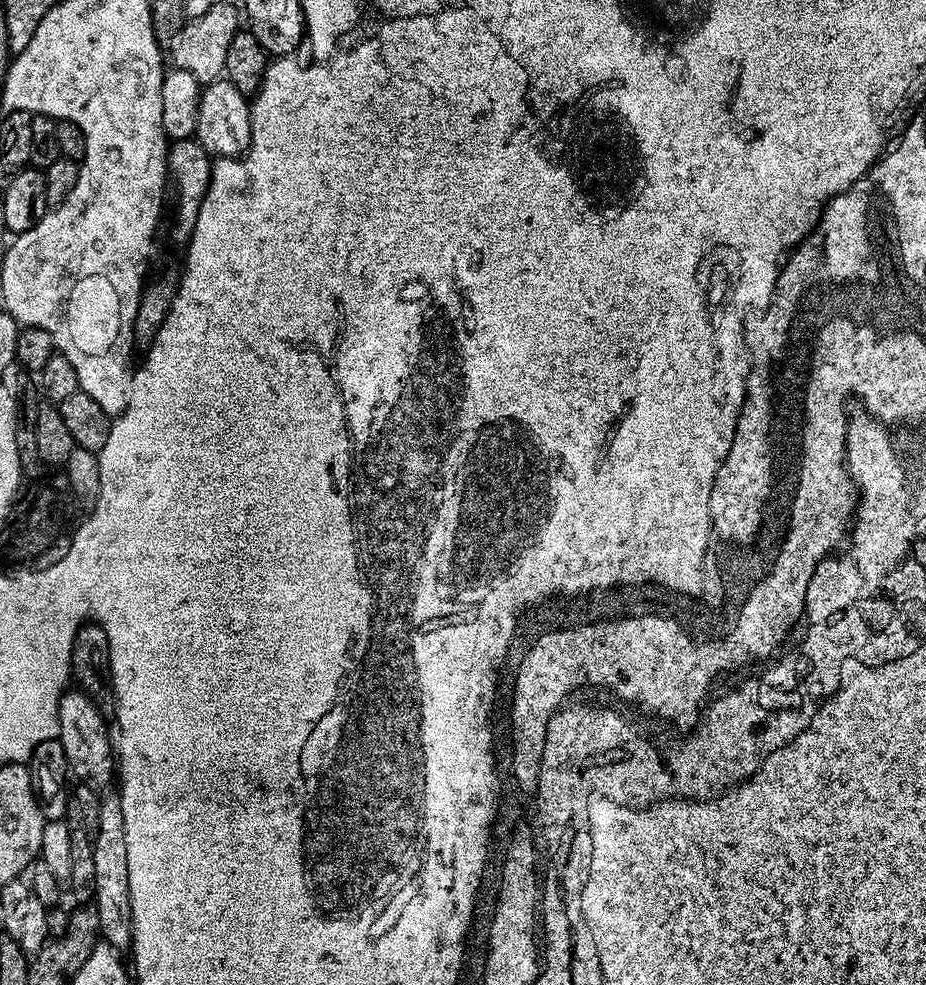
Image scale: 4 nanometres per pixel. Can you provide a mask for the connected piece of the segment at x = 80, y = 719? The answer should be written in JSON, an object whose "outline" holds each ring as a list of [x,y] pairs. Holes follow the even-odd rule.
{"outline":[[[81,690],[65,691],[58,706],[58,722],[62,750],[66,750],[69,773],[76,776],[81,785],[95,790],[104,790],[113,783],[118,772],[118,760],[114,755],[114,740],[108,737],[109,721],[104,720],[91,698]],[[108,784],[108,785],[107,785]]]}

